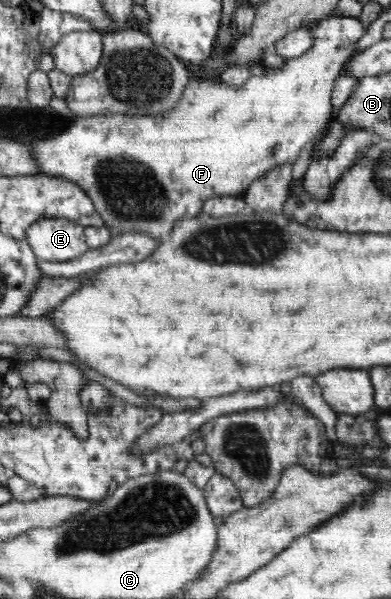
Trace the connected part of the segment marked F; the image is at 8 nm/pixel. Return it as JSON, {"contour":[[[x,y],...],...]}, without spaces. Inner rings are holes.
{"contour":[[[327,17],[317,20],[310,26],[310,33],[312,43],[303,55],[296,56],[293,59],[285,61],[280,67],[267,68],[264,76],[251,76],[245,80],[243,84],[235,86],[235,84],[227,84],[221,79],[211,81],[191,81],[187,84],[187,89],[183,91],[179,101],[170,110],[162,111],[158,114],[151,114],[148,116],[133,116],[129,114],[101,114],[97,116],[78,117],[72,126],[67,126],[63,133],[53,135],[45,141],[39,141],[35,145],[29,145],[29,154],[36,163],[36,169],[40,173],[48,176],[59,176],[70,179],[73,183],[79,184],[88,196],[93,200],[94,207],[97,212],[105,218],[105,226],[110,230],[111,235],[118,235],[125,232],[147,234],[154,240],[165,239],[171,235],[175,222],[181,219],[193,219],[199,216],[203,211],[204,203],[215,196],[237,196],[240,197],[246,189],[256,179],[263,177],[275,167],[281,165],[293,165],[295,159],[299,157],[302,148],[309,143],[309,141],[319,141],[326,129],[330,125],[335,112],[331,106],[331,90],[333,83],[339,78],[341,74],[345,75],[345,69],[353,55],[358,53],[357,43],[359,43],[363,34],[365,34],[366,27],[361,24],[359,18],[353,17]]]}

